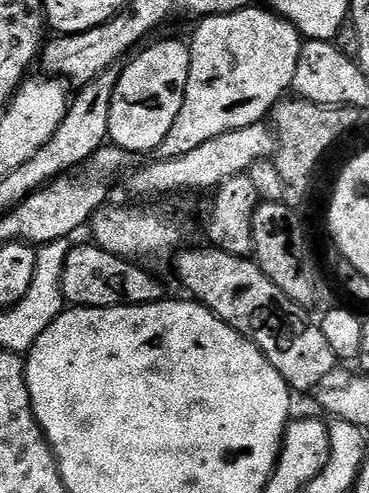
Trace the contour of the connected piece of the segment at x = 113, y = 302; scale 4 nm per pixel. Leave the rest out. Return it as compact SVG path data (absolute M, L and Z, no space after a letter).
M93 242L79 243L68 254L62 271L62 299L67 305L84 308L123 308L129 304L155 304L157 300L167 295L166 288L150 273L145 272L143 265L138 262L123 260L121 256L108 254L108 250L99 248Z

